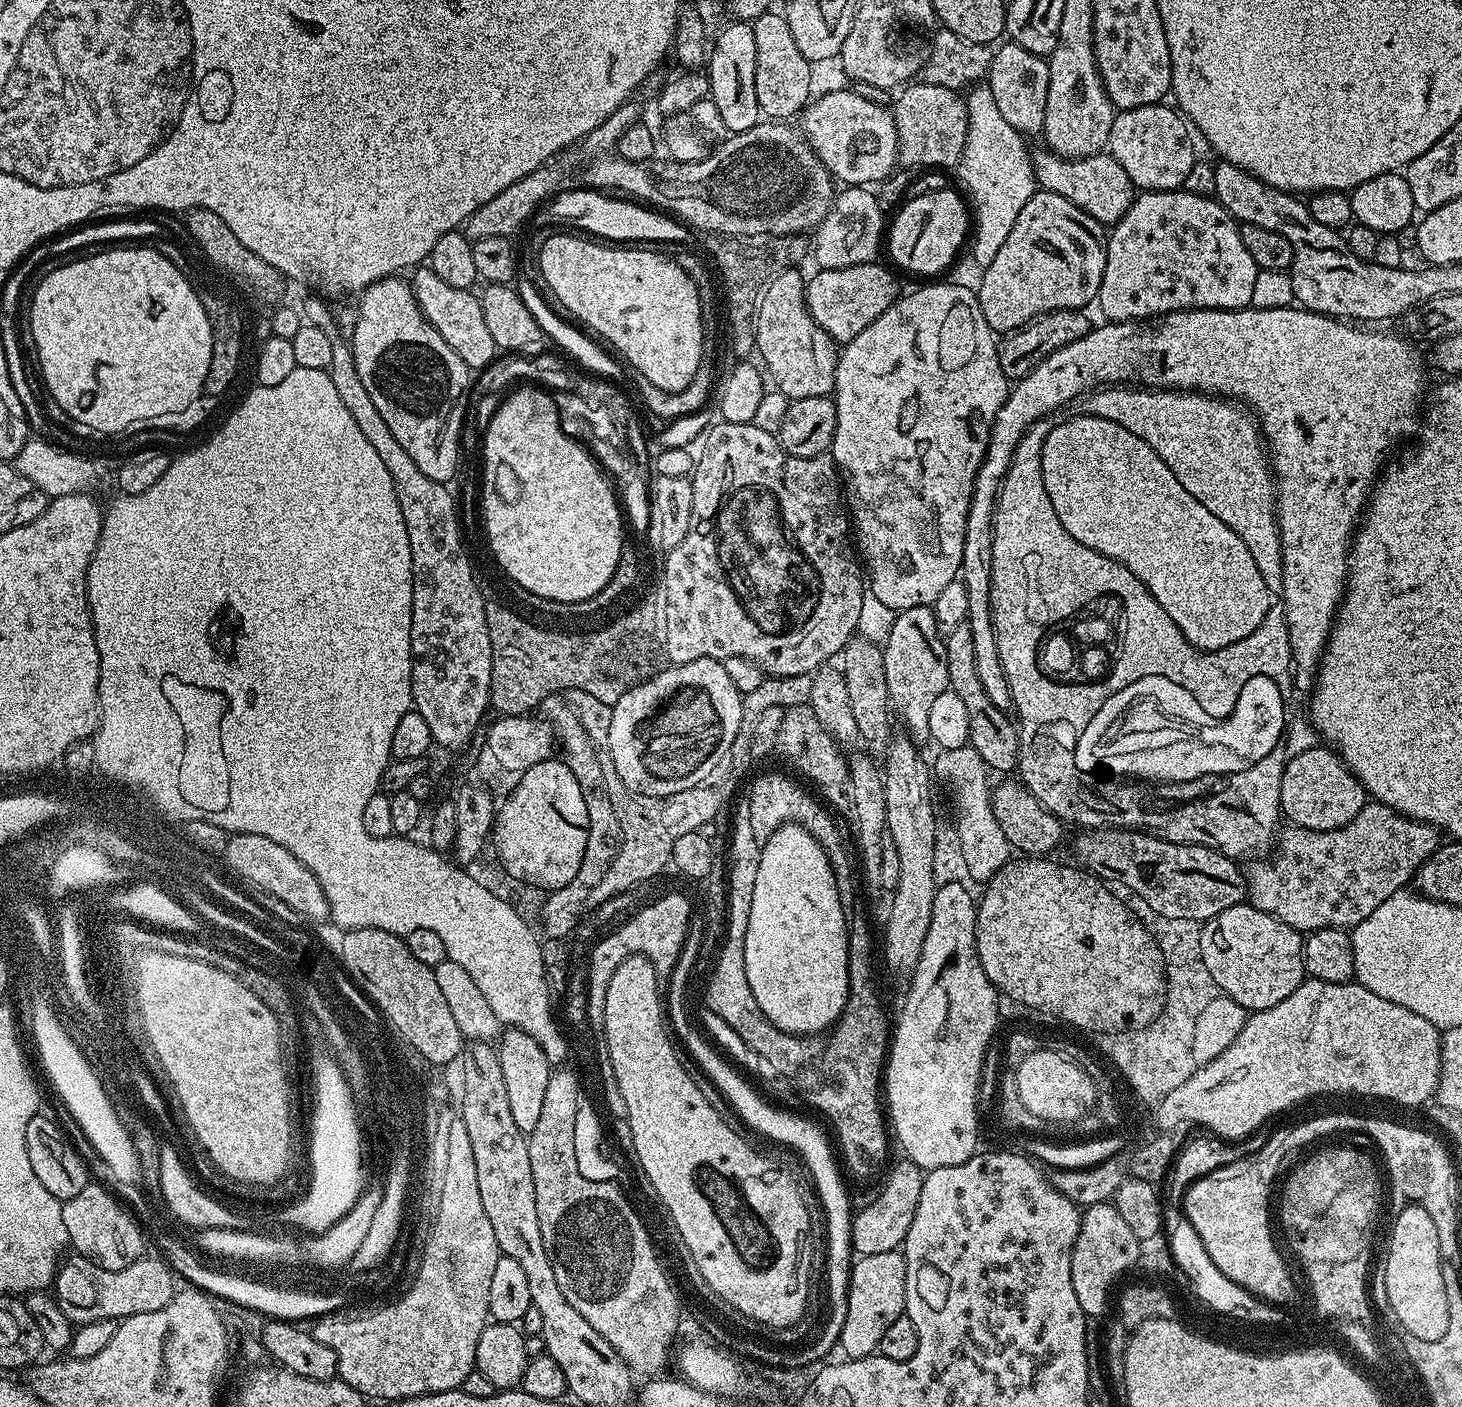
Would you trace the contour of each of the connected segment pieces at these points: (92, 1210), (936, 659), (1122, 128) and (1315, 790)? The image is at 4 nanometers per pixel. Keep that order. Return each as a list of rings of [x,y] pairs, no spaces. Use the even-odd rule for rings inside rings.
[[[89,1182],[84,1189],[74,1198],[65,1200],[62,1203],[62,1222],[66,1226],[69,1245],[77,1248],[84,1256],[89,1256],[96,1264],[101,1264],[106,1271],[112,1274],[119,1274],[123,1268],[130,1266],[134,1261],[141,1259],[144,1252],[144,1232],[136,1225],[136,1220],[124,1208],[118,1208],[114,1197],[96,1182]]]
[[[931,605],[899,611],[882,642],[885,658],[886,690],[893,713],[900,715],[903,731],[913,741],[927,741],[930,736],[929,715],[934,701],[949,689],[946,670],[945,637],[941,635]]]
[[[1161,102],[1117,111],[1110,126],[1107,151],[1116,159],[1118,166],[1130,174],[1130,182],[1145,192],[1183,189],[1187,175],[1198,159],[1196,148],[1192,145],[1193,133],[1185,117],[1175,107],[1167,108],[1166,105]]]
[[[1328,746],[1304,748],[1300,753],[1289,755],[1284,762],[1280,811],[1289,825],[1314,830],[1333,832],[1358,814],[1366,802],[1364,787],[1360,779],[1351,772],[1344,761]]]

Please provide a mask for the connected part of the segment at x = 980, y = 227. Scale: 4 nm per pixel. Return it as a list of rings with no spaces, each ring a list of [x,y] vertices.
[[[976,86],[967,93],[966,103],[966,146],[954,172],[955,175],[960,175],[959,187],[966,193],[970,201],[970,212],[974,217],[974,231],[970,236],[972,260],[977,264],[977,269],[983,270],[990,266],[990,262],[994,262],[994,254],[1002,250],[1002,242],[1006,242],[1010,235],[1018,213],[1022,211],[1022,206],[1026,206],[1026,202],[1030,202],[1038,185],[1036,172],[1032,169],[1033,153],[1028,152],[1029,141],[1021,132],[1014,130],[1014,126],[1010,126],[1006,118],[1002,118],[998,105],[994,102],[994,94],[990,94],[986,86]]]

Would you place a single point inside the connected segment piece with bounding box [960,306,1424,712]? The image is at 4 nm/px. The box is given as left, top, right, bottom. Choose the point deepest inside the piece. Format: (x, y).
(1332, 397)

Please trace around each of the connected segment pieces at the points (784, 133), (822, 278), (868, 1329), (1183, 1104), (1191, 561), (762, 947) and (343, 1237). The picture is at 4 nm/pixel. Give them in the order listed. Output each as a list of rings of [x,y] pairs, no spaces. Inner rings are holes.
[[[788,122],[755,124],[747,136],[730,140],[727,146],[721,144],[707,158],[696,160],[693,164],[671,158],[639,164],[615,154],[604,154],[589,163],[593,163],[588,168],[588,176],[592,179],[591,187],[596,190],[611,190],[618,186],[640,192],[640,196],[651,197],[651,200],[656,201],[657,209],[679,218],[688,226],[700,224],[706,228],[729,232],[785,232],[808,227],[808,224],[820,224],[832,208],[834,177],[828,167],[816,157],[816,152],[808,144],[803,131],[796,126],[791,128],[792,126]]]
[[[880,262],[846,266],[845,268],[822,268],[813,273],[813,276],[809,275],[806,280],[804,290],[806,306],[814,322],[818,322],[818,326],[822,326],[822,330],[826,330],[826,334],[830,334],[837,342],[847,342],[858,338],[858,334],[862,334],[862,330],[866,330],[866,326],[870,326],[874,318],[878,318],[878,314],[885,312],[898,299],[896,280],[880,265]]]
[[[903,1251],[870,1254],[851,1265],[848,1278],[848,1309],[838,1345],[850,1360],[873,1355],[882,1342],[882,1334],[906,1312],[906,1262]]]
[[[1305,978],[1298,986],[1298,990],[1294,990],[1294,994],[1290,994],[1290,998],[1282,998],[1282,1002],[1278,1002],[1278,1006],[1270,1006],[1261,1012],[1251,1013],[1248,1021],[1242,1026],[1238,1038],[1234,1038],[1234,1042],[1230,1042],[1230,1046],[1226,1046],[1226,1050],[1222,1050],[1222,1054],[1218,1054],[1218,1058],[1202,1064],[1197,1069],[1198,1074],[1192,1077],[1188,1084],[1185,1084],[1183,1088],[1178,1088],[1176,1092],[1172,1093],[1172,1096],[1169,1096],[1168,1100],[1165,1100],[1164,1105],[1157,1107],[1160,1114],[1160,1124],[1167,1127],[1176,1124],[1177,1121],[1200,1120],[1202,1122],[1200,1128],[1207,1130],[1211,1135],[1229,1142],[1240,1142],[1260,1130],[1260,1127],[1275,1112],[1280,1112],[1283,1108],[1298,1103],[1299,1100],[1306,1099],[1305,1101],[1307,1101],[1320,1093],[1355,1093],[1358,1096],[1377,1095],[1380,1100],[1387,1100],[1396,1106],[1397,1104],[1422,1104],[1424,1106],[1435,1097],[1436,1087],[1440,1081],[1441,1035],[1441,1029],[1437,1028],[1435,1024],[1426,1022],[1426,1018],[1422,1018],[1422,1014],[1414,1014],[1414,1010],[1406,1010],[1406,1006],[1398,1006],[1398,1002],[1386,1002],[1386,998],[1378,998],[1378,994],[1366,990],[1358,983],[1335,984],[1325,980]]]
[[[1076,414],[1073,420],[1064,420],[1061,424],[1053,423],[1051,430],[1044,436],[1039,462],[1046,494],[1062,526],[1066,526],[1066,534],[1070,534],[1070,538],[1078,538],[1082,546],[1090,546],[1090,550],[1098,550],[1102,555],[1114,558],[1132,571],[1143,582],[1144,588],[1150,590],[1158,606],[1162,606],[1162,610],[1170,614],[1174,626],[1178,626],[1184,637],[1201,652],[1213,652],[1226,646],[1234,646],[1234,642],[1242,642],[1242,638],[1254,634],[1254,630],[1262,626],[1262,618],[1266,618],[1268,611],[1273,608],[1274,600],[1267,582],[1264,581],[1264,572],[1260,569],[1261,561],[1254,554],[1250,554],[1250,546],[1246,546],[1246,542],[1242,542],[1242,538],[1238,538],[1238,534],[1234,534],[1234,530],[1230,530],[1230,526],[1226,526],[1222,518],[1210,514],[1210,510],[1206,510],[1206,506],[1202,506],[1202,502],[1198,502],[1198,498],[1194,498],[1194,494],[1190,494],[1190,490],[1186,490],[1186,486],[1182,486],[1182,482],[1174,478],[1174,470],[1170,470],[1170,466],[1166,466],[1166,462],[1162,462],[1162,458],[1154,454],[1152,447],[1141,436],[1130,434],[1126,426],[1118,426],[1118,422],[1101,416]]]
[[[783,824],[765,844],[758,862],[758,879],[754,882],[754,898],[750,898],[750,918],[746,925],[744,939],[744,961],[746,962],[746,982],[750,982],[750,990],[754,994],[754,1002],[766,1014],[768,1021],[780,1032],[790,1032],[793,1036],[811,1036],[831,1029],[842,1014],[848,1001],[848,920],[842,910],[842,902],[838,898],[838,886],[834,874],[822,846],[801,824]]]
[[[369,1183],[354,1202],[352,1209],[342,1218],[338,1218],[334,1226],[327,1228],[321,1240],[312,1239],[303,1243],[294,1242],[293,1239],[270,1241],[255,1237],[253,1232],[242,1229],[202,1229],[195,1233],[197,1244],[195,1247],[201,1253],[209,1252],[210,1255],[221,1256],[224,1260],[245,1260],[248,1264],[260,1264],[266,1259],[277,1260],[280,1264],[313,1264],[316,1268],[340,1268],[342,1266],[344,1268],[350,1264],[358,1246],[365,1240],[370,1222],[373,1221],[375,1212],[383,1202],[383,1190],[383,1183]]]

